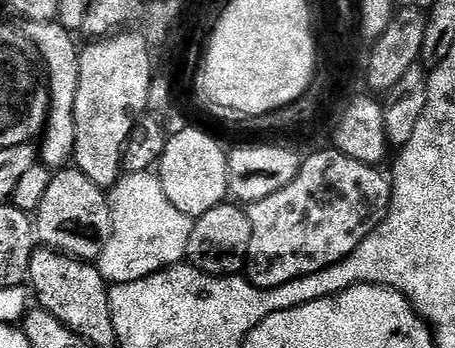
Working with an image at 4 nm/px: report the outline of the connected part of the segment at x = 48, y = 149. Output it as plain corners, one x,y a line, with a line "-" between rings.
59,20
29,21
23,26
22,32
40,52
40,60
50,78
48,121
38,145
38,157
49,169
56,171
72,161
74,151
74,98
78,96
80,49
72,38
75,37
73,30
62,27

